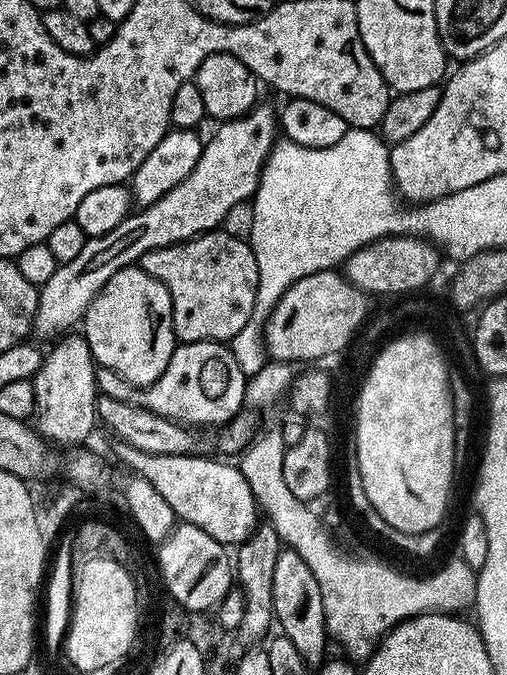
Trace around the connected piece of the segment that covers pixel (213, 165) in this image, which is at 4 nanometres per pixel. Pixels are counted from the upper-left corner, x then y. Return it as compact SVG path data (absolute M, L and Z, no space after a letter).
M257 103L244 116L223 121L212 137L207 137L198 166L158 202L145 204L133 211L110 234L85 239L82 251L75 258L57 266L50 282L39 285L40 305L32 323L32 332L57 337L81 323L94 298L123 268L135 265L142 254L193 240L203 232L219 229L220 224L240 203L251 201L260 185L264 163L278 139L278 112L274 107Z

